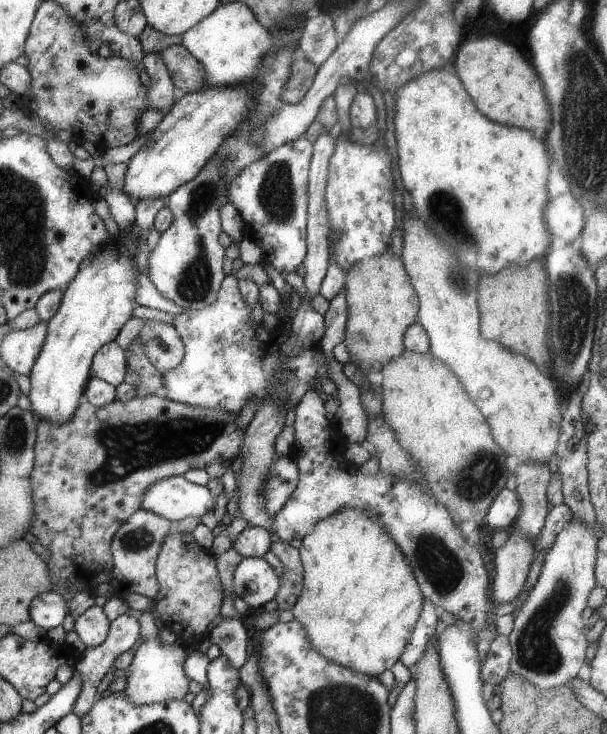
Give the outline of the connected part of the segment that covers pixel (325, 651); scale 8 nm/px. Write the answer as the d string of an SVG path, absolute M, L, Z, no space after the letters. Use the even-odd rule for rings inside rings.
M339 508L339 512L315 522L311 532L300 541L298 552L302 564L302 587L290 612L305 630L309 644L329 662L365 676L378 676L383 670L391 668L409 642L424 602L407 560L399 554L401 550L377 522L353 508Z

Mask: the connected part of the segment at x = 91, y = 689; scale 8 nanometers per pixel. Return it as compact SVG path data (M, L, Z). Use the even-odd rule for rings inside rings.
M125 612L115 618L115 620L110 621L107 638L105 638L100 645L91 649L85 648L85 650L80 653L79 660L77 660L77 662L72 662L73 670L77 670L79 676L81 676L81 692L79 692L77 698L75 698L75 702L73 702L73 706L71 707L71 713L75 714L77 718L81 718L81 716L83 716L83 714L93 706L98 694L96 686L99 684L99 680L105 676L107 668L113 666L113 660L115 660L121 652L129 650L129 648L133 646L133 642L135 642L139 637L138 621L131 616L128 616L127 612Z

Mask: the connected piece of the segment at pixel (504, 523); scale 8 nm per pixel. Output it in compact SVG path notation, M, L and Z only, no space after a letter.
M503 487L491 502L483 523L498 530L510 530L519 514L519 509L520 502L516 492Z

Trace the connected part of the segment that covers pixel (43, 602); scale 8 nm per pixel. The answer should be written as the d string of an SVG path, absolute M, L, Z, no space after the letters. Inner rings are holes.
M55 591L43 592L29 604L29 620L46 631L59 626L67 612L67 602Z

